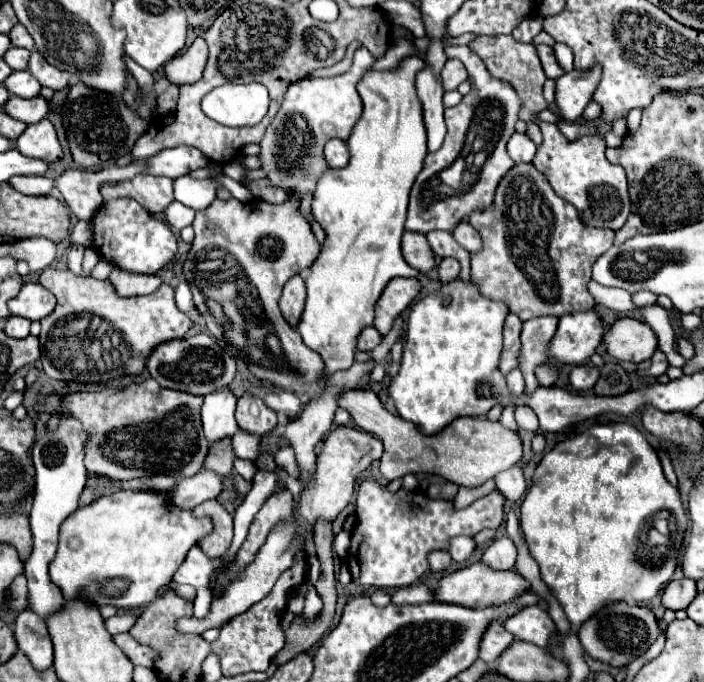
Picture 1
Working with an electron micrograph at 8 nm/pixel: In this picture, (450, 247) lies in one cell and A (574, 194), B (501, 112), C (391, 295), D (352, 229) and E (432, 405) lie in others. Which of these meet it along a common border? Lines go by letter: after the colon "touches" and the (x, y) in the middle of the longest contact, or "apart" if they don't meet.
A: apart
B: touches (439, 230)
C: apart
D: apart
E: touches (464, 281)

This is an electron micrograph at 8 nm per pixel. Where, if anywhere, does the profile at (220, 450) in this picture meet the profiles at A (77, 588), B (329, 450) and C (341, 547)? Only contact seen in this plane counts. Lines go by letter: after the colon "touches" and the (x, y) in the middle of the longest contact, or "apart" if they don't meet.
A: touches (214, 472)
B: apart
C: apart

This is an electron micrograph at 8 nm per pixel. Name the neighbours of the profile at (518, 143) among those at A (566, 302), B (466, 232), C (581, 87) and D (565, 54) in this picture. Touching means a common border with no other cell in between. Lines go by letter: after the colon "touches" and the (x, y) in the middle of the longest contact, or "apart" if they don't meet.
A: touches (523, 162)
B: apart
C: apart
D: apart

